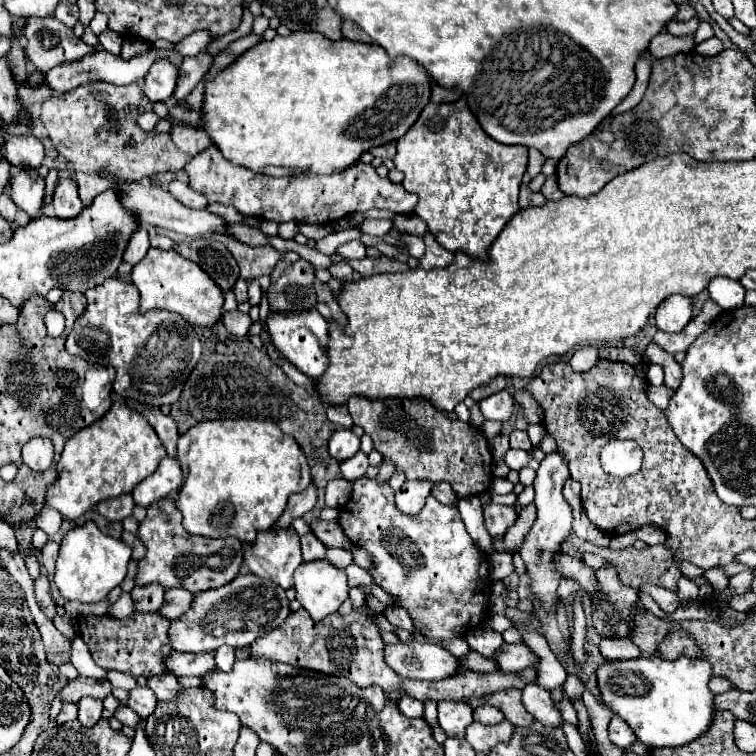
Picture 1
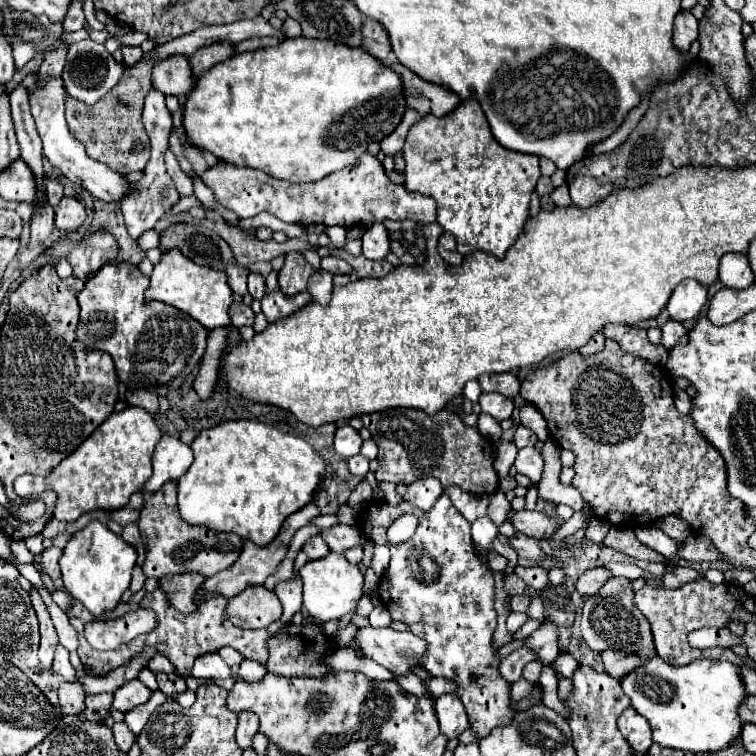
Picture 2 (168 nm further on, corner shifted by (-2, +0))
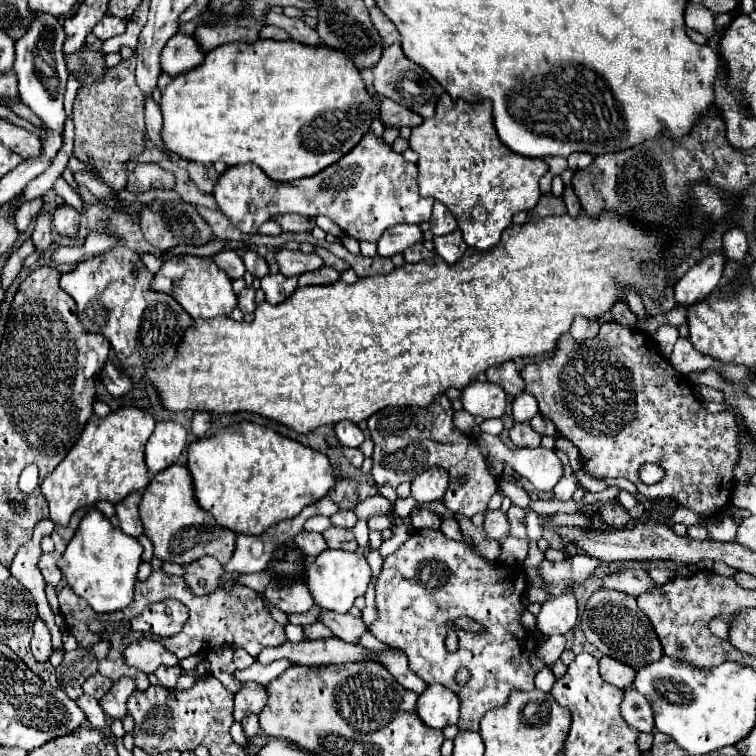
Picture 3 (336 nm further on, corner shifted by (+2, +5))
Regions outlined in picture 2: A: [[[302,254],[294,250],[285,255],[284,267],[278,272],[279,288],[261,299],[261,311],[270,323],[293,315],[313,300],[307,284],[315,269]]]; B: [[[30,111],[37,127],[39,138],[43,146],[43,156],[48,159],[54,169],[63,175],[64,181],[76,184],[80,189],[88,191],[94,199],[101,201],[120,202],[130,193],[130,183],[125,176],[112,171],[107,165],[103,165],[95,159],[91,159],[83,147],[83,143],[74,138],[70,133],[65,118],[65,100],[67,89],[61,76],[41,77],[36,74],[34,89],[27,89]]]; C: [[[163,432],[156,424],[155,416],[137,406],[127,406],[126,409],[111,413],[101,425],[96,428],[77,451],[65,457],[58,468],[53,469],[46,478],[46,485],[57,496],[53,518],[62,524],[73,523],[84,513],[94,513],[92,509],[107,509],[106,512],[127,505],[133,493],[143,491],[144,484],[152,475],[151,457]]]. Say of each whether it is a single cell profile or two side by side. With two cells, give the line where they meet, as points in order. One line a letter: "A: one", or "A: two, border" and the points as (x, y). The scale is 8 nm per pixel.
A: two, border (279, 287), (285, 294), (289, 295), (304, 289), (306, 290)
B: one
C: one

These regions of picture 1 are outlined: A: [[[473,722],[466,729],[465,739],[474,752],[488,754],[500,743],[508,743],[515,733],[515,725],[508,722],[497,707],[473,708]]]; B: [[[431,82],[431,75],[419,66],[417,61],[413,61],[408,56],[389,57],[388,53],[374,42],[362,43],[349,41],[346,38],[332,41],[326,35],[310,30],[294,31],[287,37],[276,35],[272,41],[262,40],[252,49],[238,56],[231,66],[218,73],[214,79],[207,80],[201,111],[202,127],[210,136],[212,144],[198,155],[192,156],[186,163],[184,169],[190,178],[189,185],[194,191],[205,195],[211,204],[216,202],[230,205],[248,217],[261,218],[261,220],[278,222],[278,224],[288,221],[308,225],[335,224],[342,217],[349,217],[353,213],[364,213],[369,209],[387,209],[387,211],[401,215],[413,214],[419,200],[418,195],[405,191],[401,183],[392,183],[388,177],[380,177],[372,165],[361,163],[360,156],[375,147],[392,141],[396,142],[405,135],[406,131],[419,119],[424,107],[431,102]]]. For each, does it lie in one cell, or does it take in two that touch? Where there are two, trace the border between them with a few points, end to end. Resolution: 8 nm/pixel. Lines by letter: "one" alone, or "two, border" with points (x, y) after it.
A: two, border (505, 719), (496, 724), (484, 724), (480, 721), (473, 722)
B: two, border (212, 144), (231, 162), (274, 176), (334, 173), (359, 160)

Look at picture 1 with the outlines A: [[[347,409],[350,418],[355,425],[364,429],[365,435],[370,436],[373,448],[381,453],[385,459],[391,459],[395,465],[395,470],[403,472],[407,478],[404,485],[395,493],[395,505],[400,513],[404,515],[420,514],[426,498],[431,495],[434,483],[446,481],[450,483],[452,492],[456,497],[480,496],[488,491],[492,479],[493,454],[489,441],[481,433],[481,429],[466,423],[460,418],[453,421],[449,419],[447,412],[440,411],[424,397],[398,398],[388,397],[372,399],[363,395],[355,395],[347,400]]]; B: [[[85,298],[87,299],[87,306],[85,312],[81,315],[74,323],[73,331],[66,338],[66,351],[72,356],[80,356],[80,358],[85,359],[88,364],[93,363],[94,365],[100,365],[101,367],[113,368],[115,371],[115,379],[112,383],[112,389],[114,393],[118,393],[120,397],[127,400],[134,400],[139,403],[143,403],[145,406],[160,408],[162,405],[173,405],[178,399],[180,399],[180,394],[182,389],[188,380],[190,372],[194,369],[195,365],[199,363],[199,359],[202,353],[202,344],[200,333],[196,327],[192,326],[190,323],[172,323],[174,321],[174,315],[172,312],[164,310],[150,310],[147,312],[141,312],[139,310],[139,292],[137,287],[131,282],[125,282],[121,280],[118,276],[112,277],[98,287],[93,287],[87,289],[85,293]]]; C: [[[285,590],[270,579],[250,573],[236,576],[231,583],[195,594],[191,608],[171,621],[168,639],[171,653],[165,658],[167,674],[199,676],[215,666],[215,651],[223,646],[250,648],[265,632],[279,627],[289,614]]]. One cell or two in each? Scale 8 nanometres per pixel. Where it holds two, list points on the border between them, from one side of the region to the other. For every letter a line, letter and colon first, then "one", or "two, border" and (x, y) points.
A: two, border (407, 480), (426, 479), (433, 483)
B: one
C: two, border (171, 650), (191, 652), (193, 654), (214, 652)

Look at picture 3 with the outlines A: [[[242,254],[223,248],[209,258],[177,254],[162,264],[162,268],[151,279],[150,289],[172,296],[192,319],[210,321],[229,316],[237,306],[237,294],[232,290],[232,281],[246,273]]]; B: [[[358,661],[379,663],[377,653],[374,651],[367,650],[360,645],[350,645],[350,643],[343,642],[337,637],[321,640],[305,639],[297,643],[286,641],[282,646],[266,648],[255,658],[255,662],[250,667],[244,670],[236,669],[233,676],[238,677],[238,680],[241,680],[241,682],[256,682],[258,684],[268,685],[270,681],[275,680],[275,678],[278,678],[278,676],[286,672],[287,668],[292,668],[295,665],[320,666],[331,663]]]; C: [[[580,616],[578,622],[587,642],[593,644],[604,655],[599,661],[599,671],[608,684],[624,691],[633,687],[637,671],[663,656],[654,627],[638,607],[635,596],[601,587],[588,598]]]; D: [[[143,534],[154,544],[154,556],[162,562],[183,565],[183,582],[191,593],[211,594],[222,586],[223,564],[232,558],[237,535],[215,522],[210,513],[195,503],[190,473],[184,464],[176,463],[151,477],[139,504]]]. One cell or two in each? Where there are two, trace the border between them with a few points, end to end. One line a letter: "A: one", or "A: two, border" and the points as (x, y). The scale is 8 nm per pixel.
A: two, border (209, 258), (221, 269), (232, 280)
B: two, border (255, 662), (266, 664), (275, 659), (286, 658), (295, 664)
C: two, border (604, 656), (614, 657), (637, 670)
D: two, border (183, 565), (206, 555), (215, 558), (222, 565)

